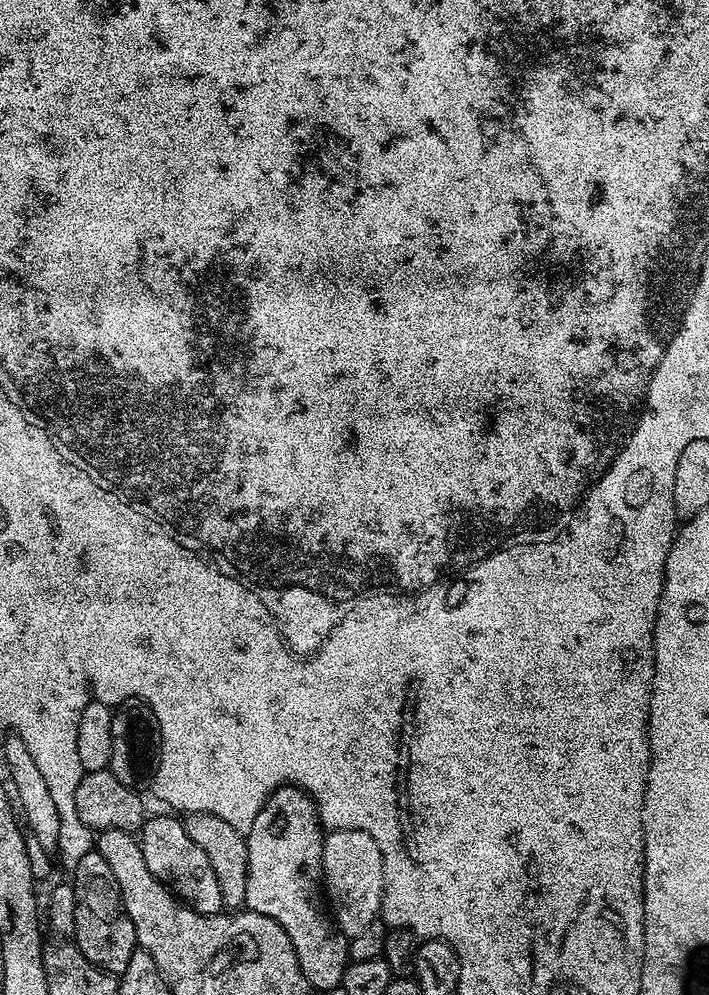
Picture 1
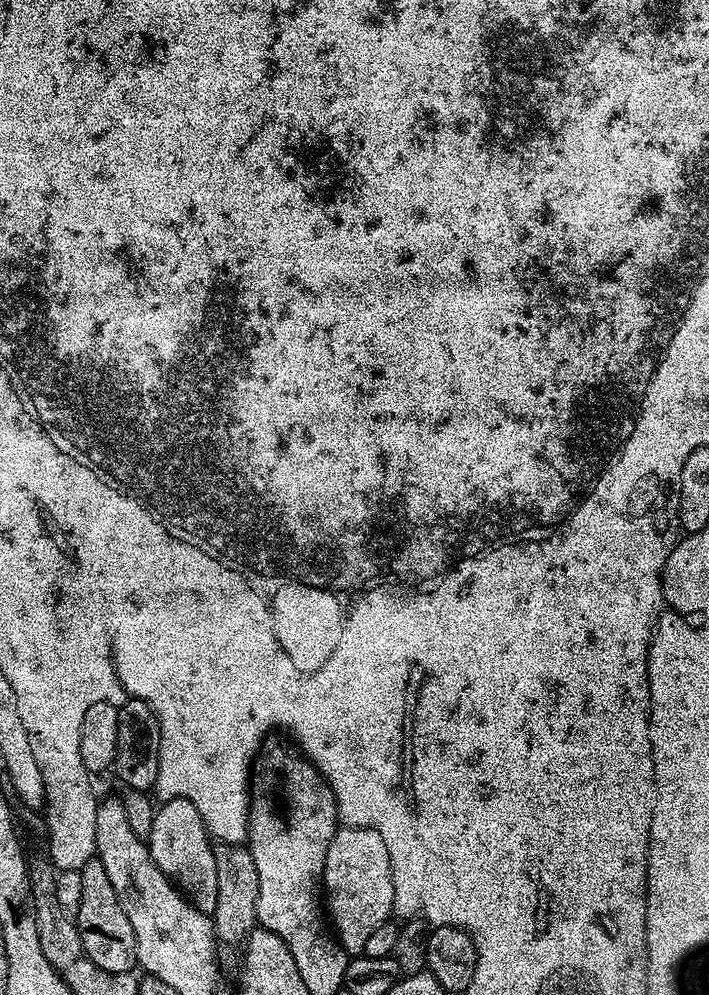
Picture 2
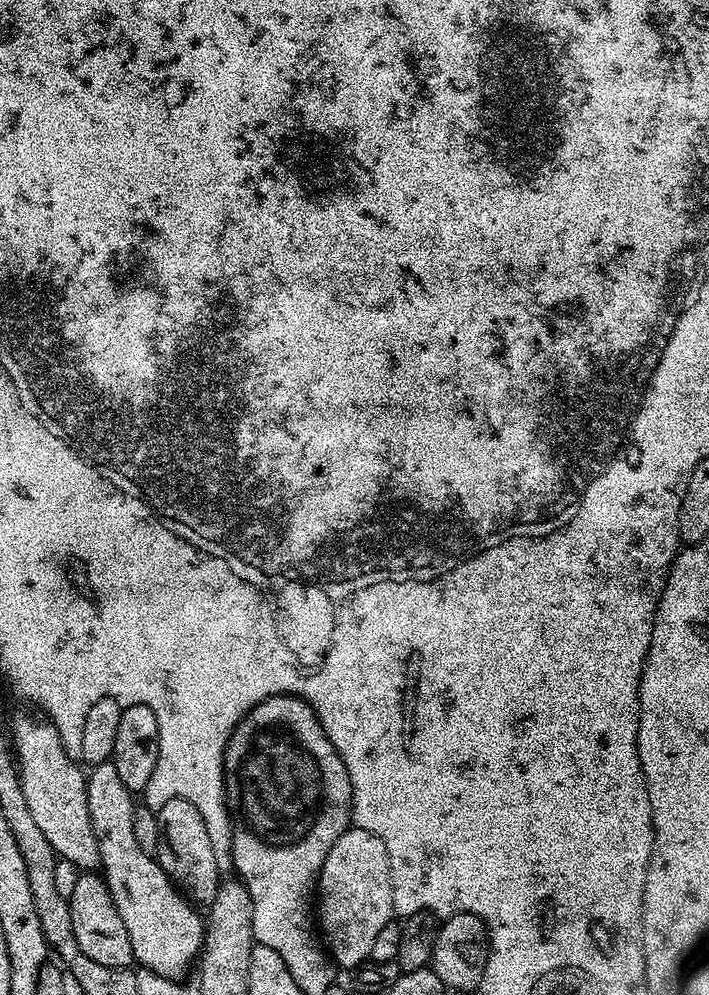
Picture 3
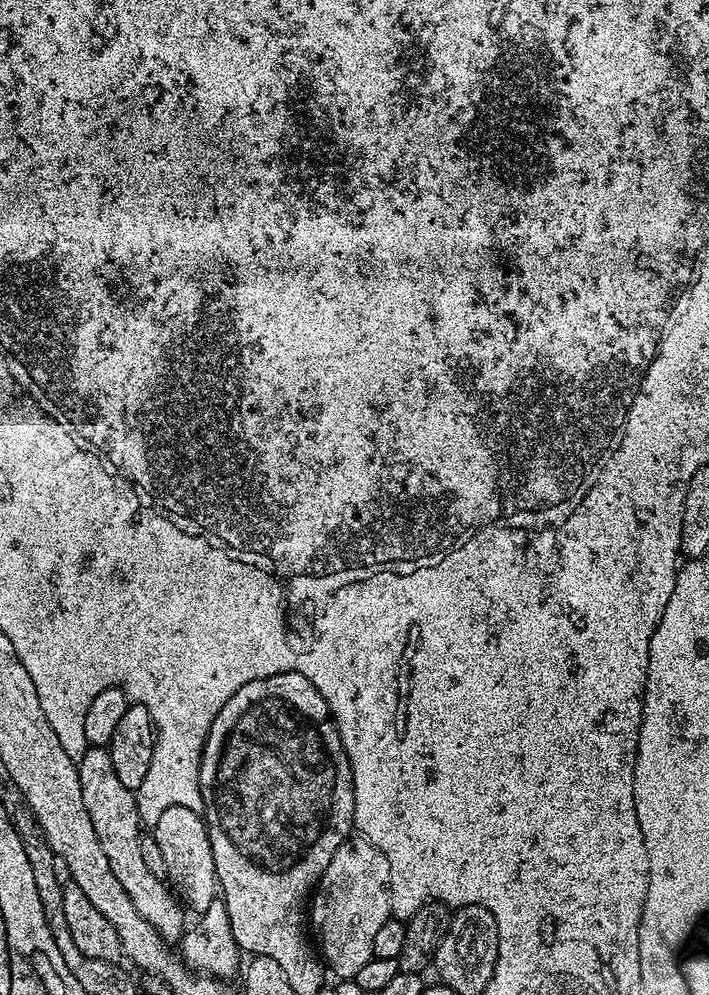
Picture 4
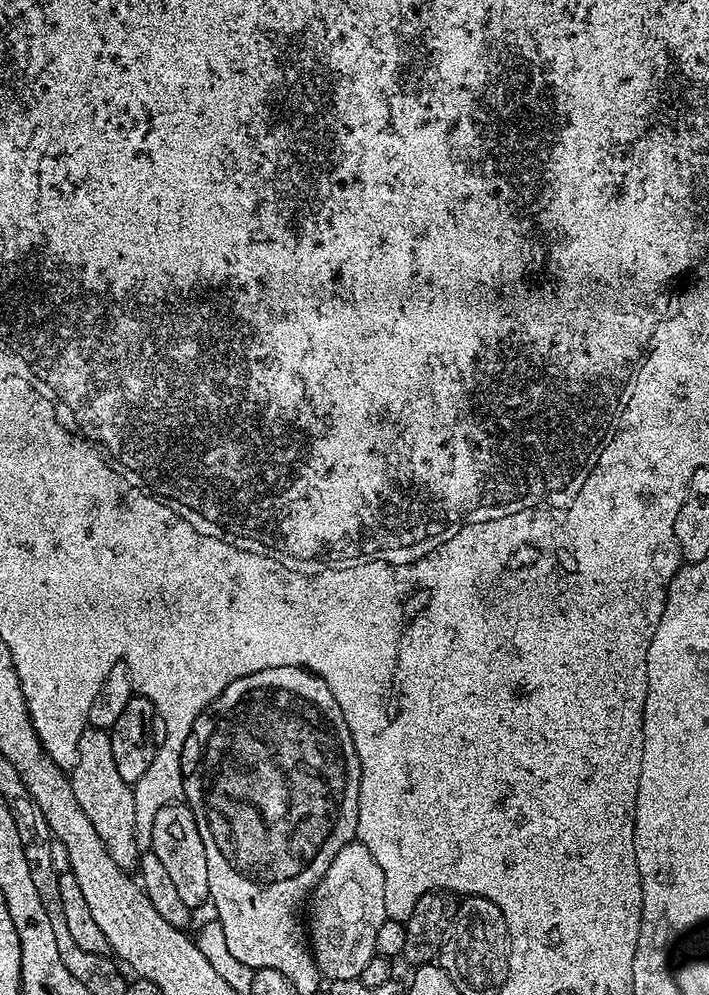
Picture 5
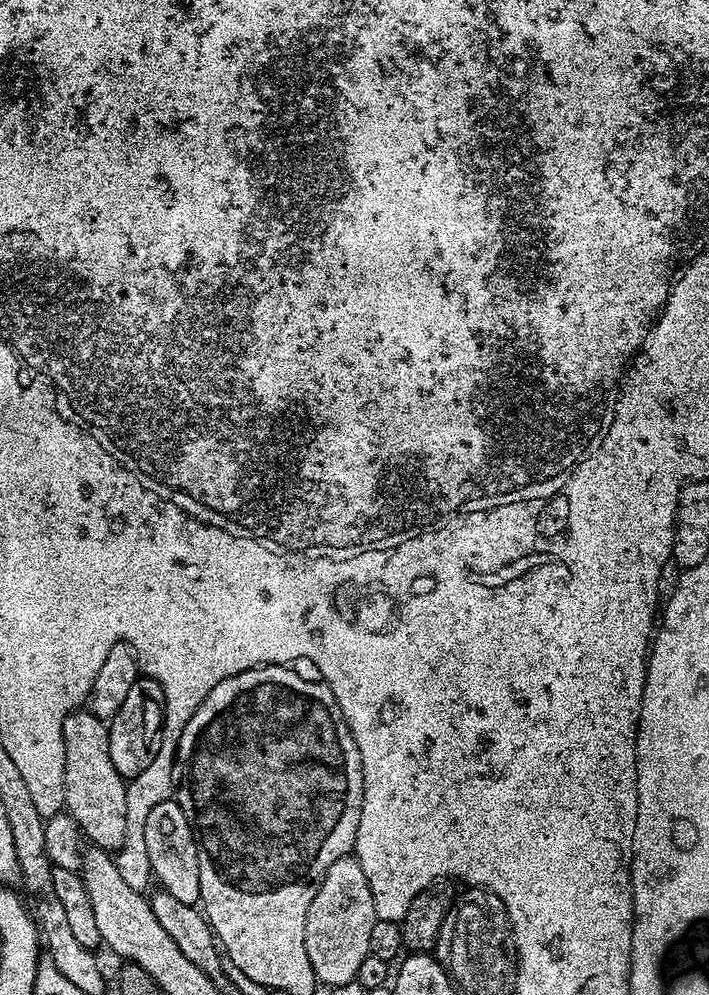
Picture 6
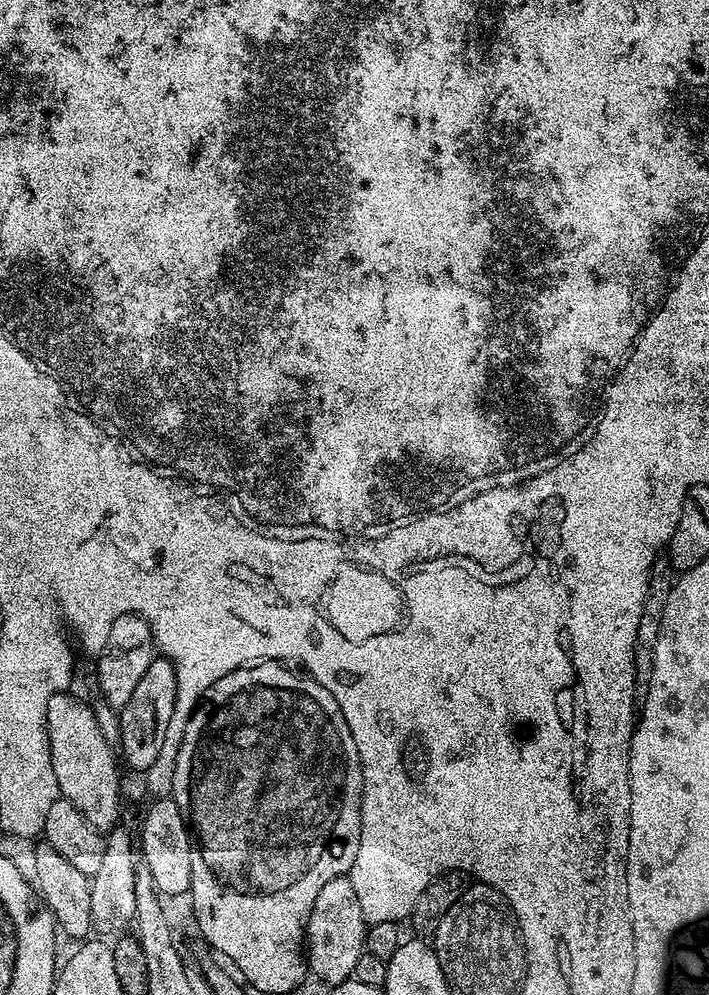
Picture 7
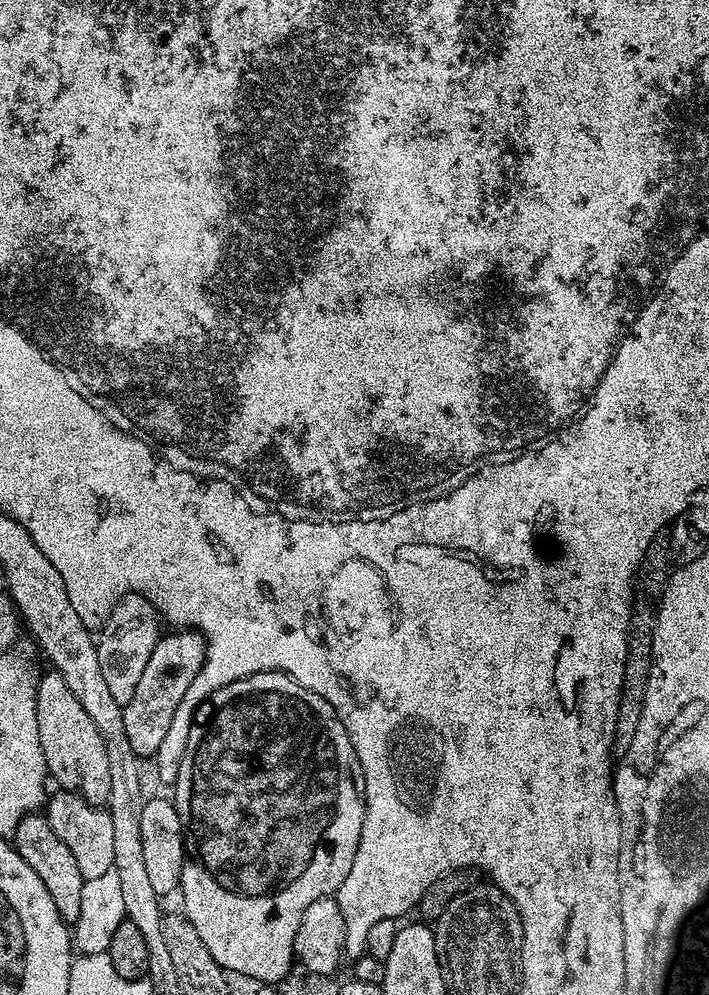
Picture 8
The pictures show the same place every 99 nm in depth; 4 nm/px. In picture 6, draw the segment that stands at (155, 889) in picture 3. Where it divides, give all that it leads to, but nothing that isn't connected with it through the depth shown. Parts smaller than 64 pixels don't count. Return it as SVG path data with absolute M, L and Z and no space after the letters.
M90 710L71 712L64 720L66 782L64 808L74 817L80 831L95 847L115 853L126 842L126 812L130 809L130 788L114 770L110 758L108 725Z

